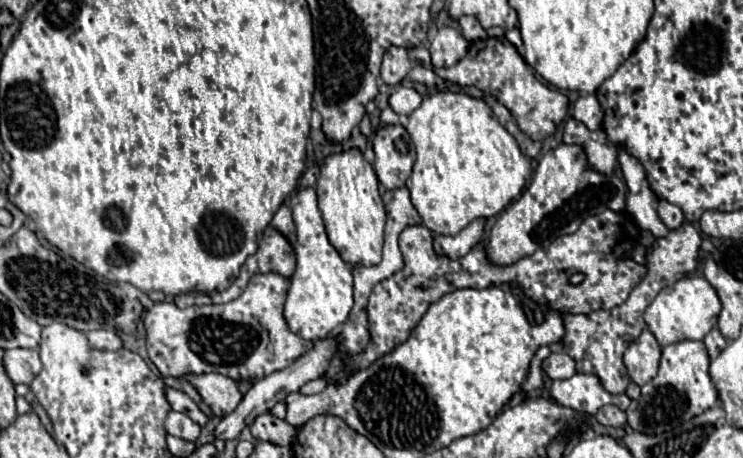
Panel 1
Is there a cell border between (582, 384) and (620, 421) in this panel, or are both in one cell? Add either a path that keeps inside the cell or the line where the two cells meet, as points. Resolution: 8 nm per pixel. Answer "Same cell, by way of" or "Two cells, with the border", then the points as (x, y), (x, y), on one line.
Two cells, with the border (595, 416), (596, 413), (602, 407), (605, 407), (609, 404), (616, 405), (616, 407), (619, 407), (622, 411), (626, 412)

